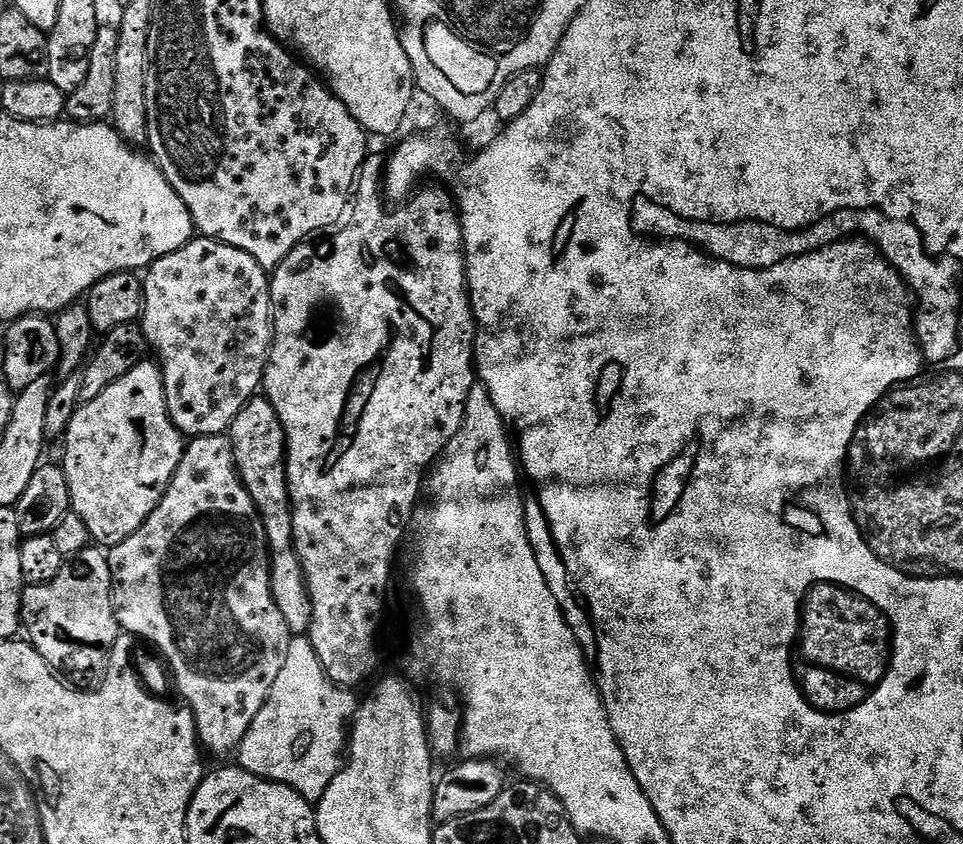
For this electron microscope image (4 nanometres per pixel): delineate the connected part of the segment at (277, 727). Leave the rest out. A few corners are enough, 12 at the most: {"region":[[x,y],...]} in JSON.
{"region":[[311,639],[238,749],[239,767],[318,802],[346,760],[353,693]]}

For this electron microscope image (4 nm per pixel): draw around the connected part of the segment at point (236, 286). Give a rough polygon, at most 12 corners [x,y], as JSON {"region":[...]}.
{"region":[[193,238],[148,265],[138,321],[185,438],[261,391],[272,285]]}

